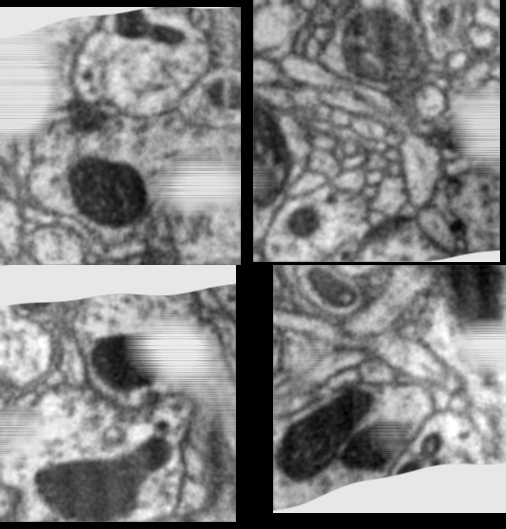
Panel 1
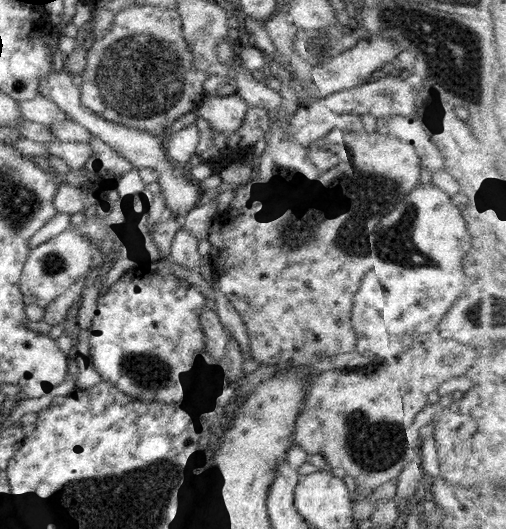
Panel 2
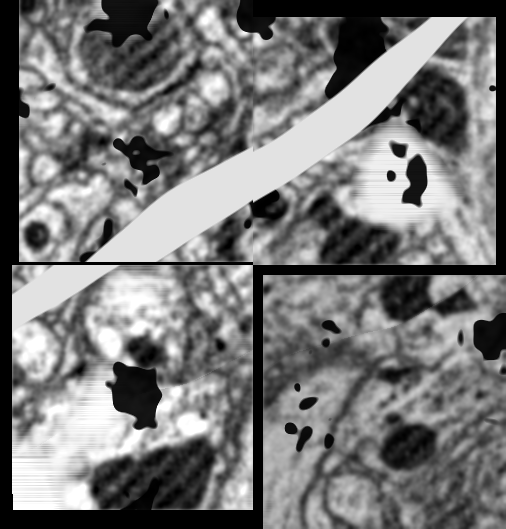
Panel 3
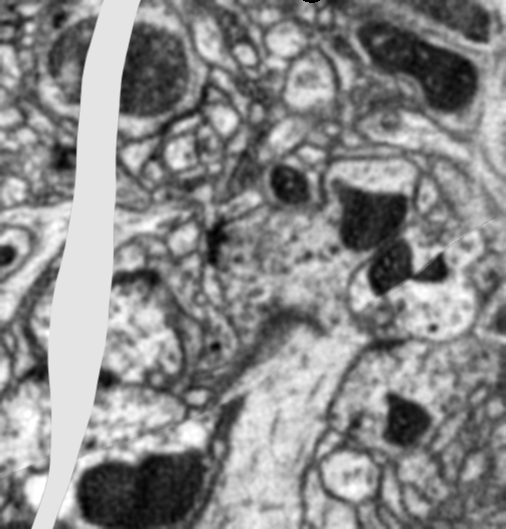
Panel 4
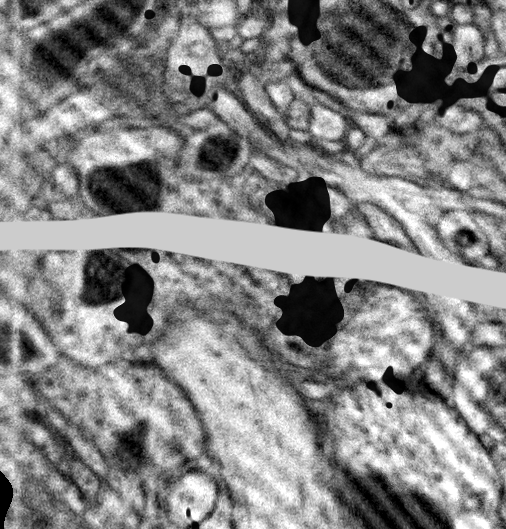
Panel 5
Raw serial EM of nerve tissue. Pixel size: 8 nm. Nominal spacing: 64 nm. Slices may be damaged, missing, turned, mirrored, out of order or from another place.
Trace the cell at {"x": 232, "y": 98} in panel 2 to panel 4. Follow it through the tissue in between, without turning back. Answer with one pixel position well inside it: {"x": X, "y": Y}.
{"x": 224, "y": 119}

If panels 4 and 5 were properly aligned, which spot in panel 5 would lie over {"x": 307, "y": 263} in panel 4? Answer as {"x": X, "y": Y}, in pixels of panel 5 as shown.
{"x": 198, "y": 266}

